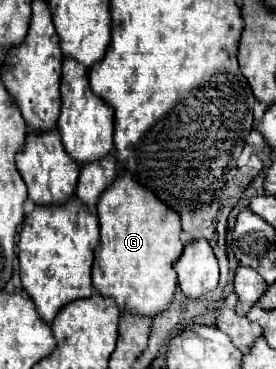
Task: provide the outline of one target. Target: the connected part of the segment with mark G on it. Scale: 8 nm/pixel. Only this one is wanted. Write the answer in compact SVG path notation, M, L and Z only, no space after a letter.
M122 173L102 193L98 201L100 243L92 265L92 283L98 295L110 297L120 313L132 313L154 319L170 309L176 281L176 259L182 255L180 243L180 217L160 203L152 191L132 179L130 173Z

